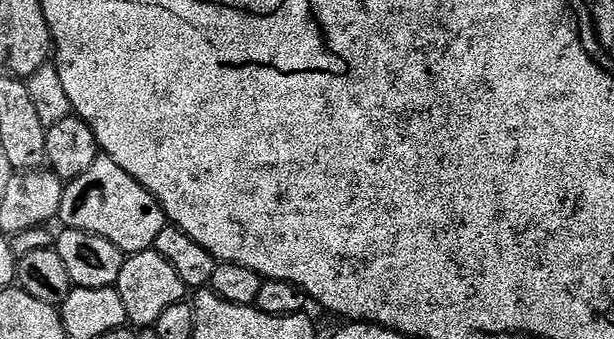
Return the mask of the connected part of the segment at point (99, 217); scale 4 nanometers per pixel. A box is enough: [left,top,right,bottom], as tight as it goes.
[58,156,169,256]

